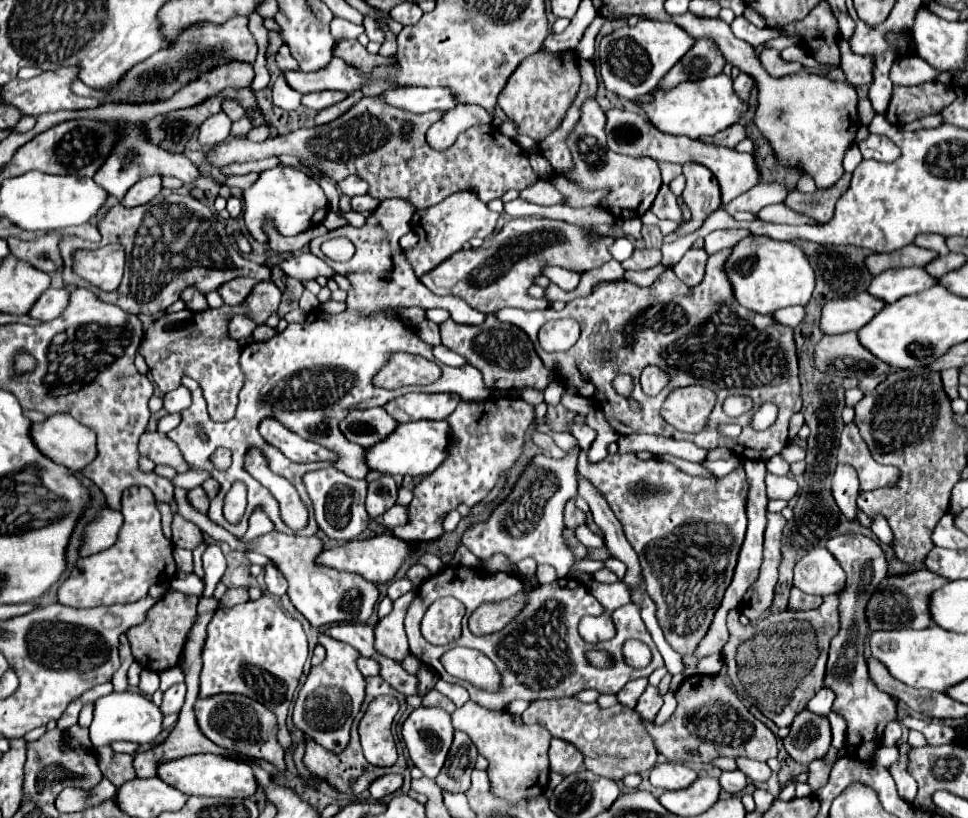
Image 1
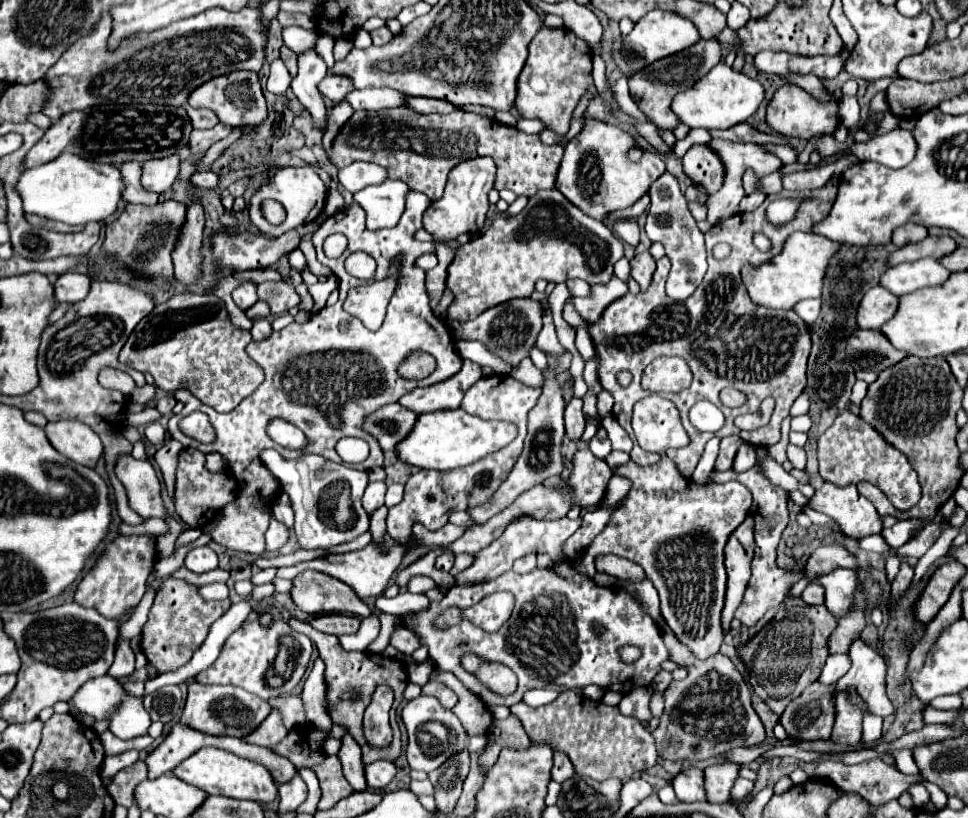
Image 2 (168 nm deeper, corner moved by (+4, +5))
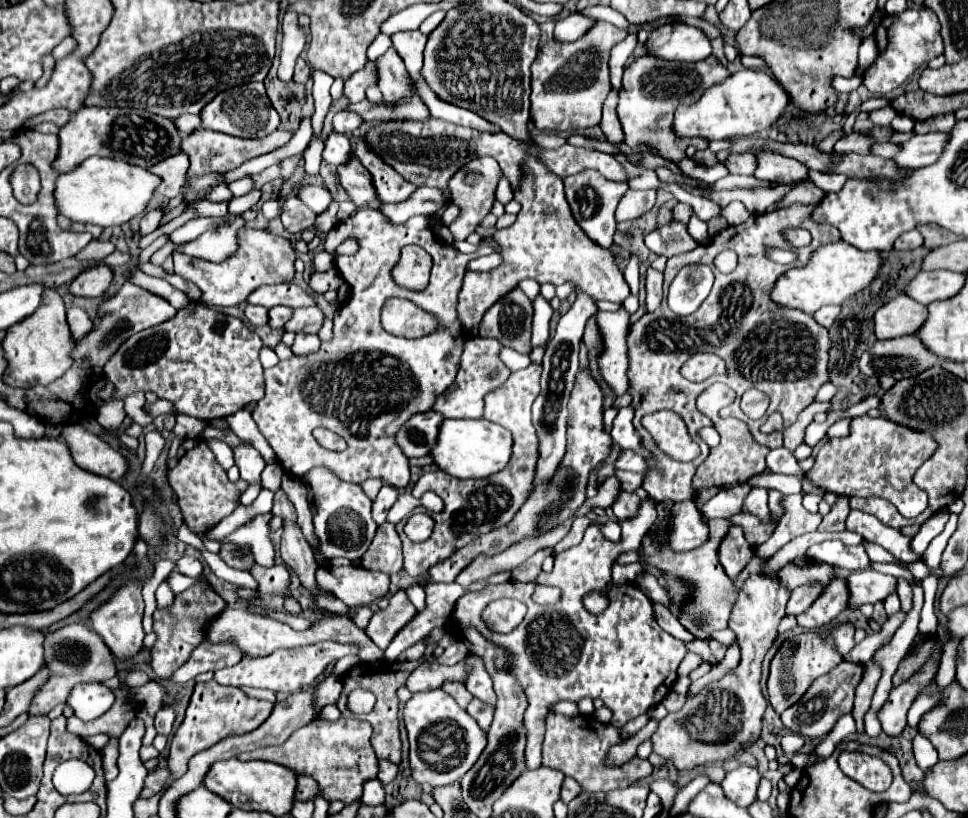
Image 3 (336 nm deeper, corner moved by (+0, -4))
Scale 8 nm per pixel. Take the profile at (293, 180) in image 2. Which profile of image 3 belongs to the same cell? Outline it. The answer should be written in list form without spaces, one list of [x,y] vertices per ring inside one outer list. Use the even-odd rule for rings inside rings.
[[[303,185],[303,187],[299,189],[299,197],[301,197],[301,199],[305,201],[305,205],[307,205],[309,209],[313,209],[317,215],[323,213],[323,211],[331,205],[331,201],[333,201],[329,189],[327,189],[327,187],[317,187],[317,185]]]

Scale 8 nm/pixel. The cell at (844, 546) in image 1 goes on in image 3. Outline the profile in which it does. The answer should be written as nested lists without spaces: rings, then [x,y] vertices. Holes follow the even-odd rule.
[[[812,583],[809,585],[809,589],[795,589],[795,591],[791,593],[791,599],[789,599],[789,603],[787,603],[785,613],[787,613],[787,615],[793,615],[793,617],[801,615],[803,611],[807,611],[821,593],[822,587],[820,583]]]

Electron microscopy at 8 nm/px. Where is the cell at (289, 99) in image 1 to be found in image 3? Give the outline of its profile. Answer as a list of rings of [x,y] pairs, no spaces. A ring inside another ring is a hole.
[[[285,13],[281,27],[283,27],[283,43],[281,43],[281,57],[279,57],[279,61],[281,61],[279,77],[281,77],[281,81],[291,81],[295,61],[307,45],[307,35],[299,27],[295,13]]]

